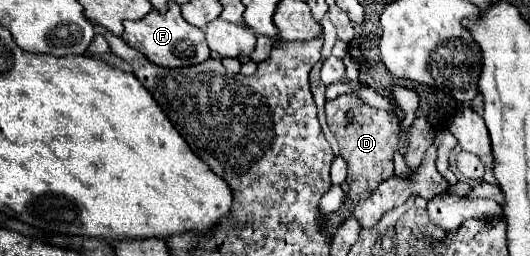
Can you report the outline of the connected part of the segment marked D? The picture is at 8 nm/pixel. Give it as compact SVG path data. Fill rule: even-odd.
M338 95L332 101L326 101L326 117L330 131L336 135L340 145L340 155L348 165L346 183L350 185L350 191L342 203L342 207L330 215L324 215L324 229L328 237L336 233L336 229L350 217L350 209L368 195L374 193L378 183L392 177L392 159L394 153L400 151L400 135L402 135L402 123L396 115L390 115L382 109L366 105L358 95Z

